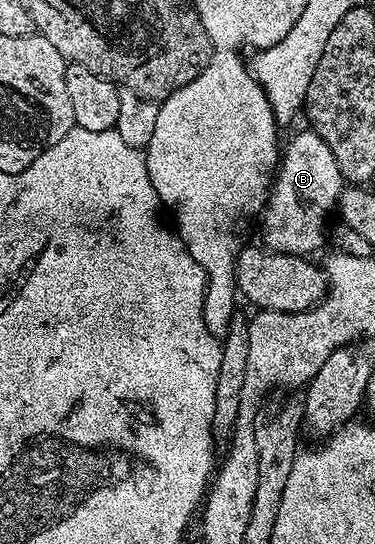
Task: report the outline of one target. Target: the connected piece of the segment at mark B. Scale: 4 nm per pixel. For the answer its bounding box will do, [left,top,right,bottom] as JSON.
[263,130,345,257]

